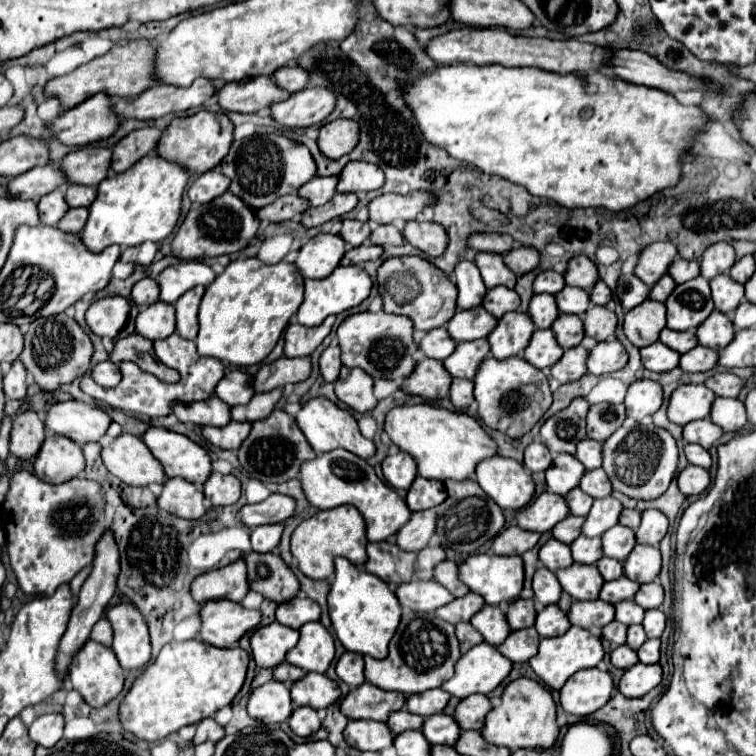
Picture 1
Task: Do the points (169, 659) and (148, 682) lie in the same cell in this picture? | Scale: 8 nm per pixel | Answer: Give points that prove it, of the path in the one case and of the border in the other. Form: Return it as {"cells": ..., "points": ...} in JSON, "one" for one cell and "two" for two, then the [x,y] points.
{"cells":"one","points":[[163,674]]}

